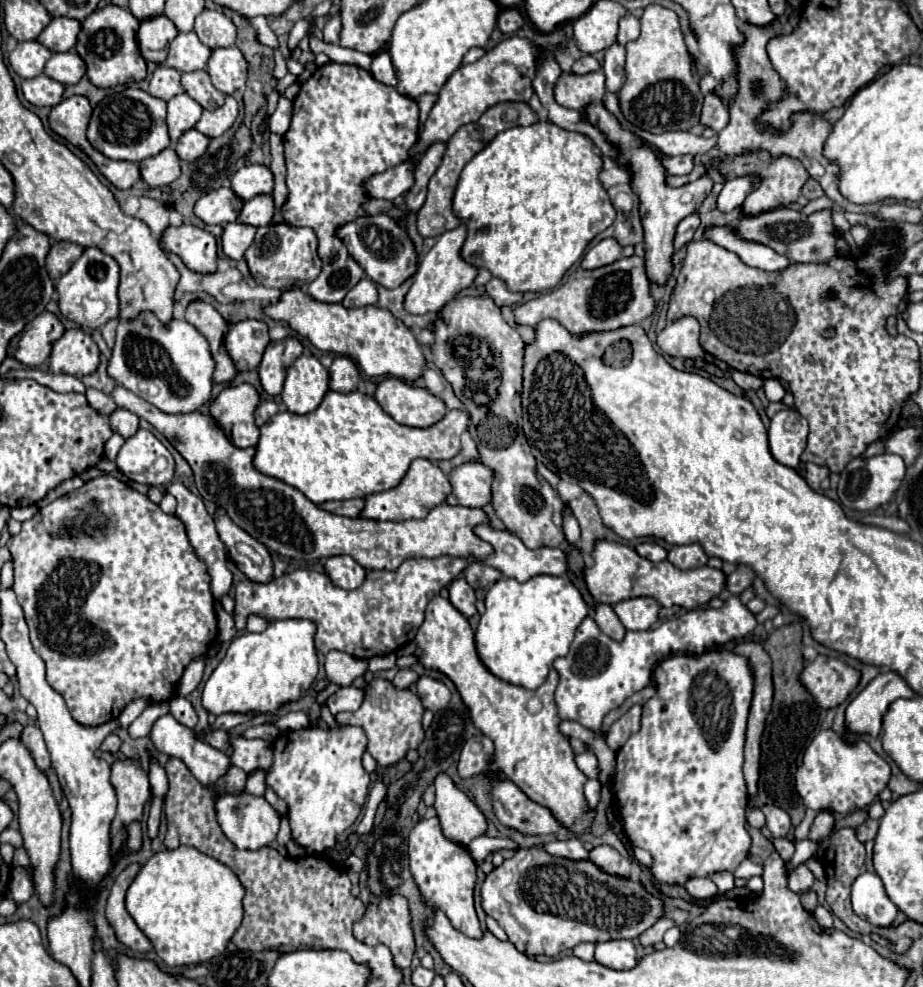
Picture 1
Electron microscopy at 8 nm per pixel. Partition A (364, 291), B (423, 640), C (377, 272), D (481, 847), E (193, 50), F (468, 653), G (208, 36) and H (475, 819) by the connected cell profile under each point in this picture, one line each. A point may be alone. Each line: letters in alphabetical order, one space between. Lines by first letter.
A
B F
C
D
E
G
H

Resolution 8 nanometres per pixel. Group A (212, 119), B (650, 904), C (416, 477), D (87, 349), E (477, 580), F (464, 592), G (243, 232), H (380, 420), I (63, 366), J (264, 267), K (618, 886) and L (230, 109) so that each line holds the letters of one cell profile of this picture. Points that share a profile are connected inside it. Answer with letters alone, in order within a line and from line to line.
A L
B K
C
D I
E
F
G
H
J

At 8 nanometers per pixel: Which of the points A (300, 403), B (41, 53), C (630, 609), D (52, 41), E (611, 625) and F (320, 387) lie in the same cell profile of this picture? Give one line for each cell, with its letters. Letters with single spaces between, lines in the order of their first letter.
A F
B
C
D
E

